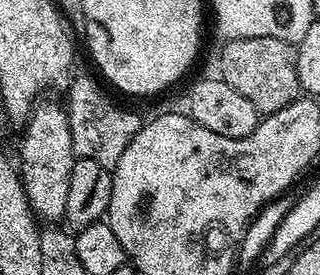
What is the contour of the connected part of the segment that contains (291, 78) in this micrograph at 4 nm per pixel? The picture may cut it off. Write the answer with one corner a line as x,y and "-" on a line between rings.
239,38
226,40
220,45
221,57
217,60
219,79
227,82
231,90
243,94
259,114
283,110
302,95
297,69
297,50
294,45
279,38

